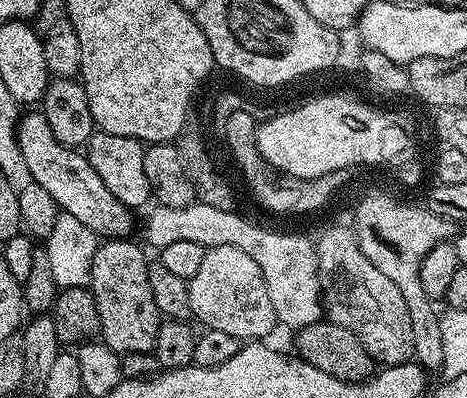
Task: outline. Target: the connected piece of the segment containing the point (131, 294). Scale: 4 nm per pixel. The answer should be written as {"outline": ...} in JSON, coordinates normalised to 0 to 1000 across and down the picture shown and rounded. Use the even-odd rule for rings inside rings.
{"outline":[[[263,598],[218,606],[195,653],[188,726],[203,744],[203,774],[212,774],[212,849],[251,889],[315,889],[332,864],[349,802],[332,774],[332,744],[323,744],[321,666],[321,651],[310,651],[308,633],[285,603]]]}

